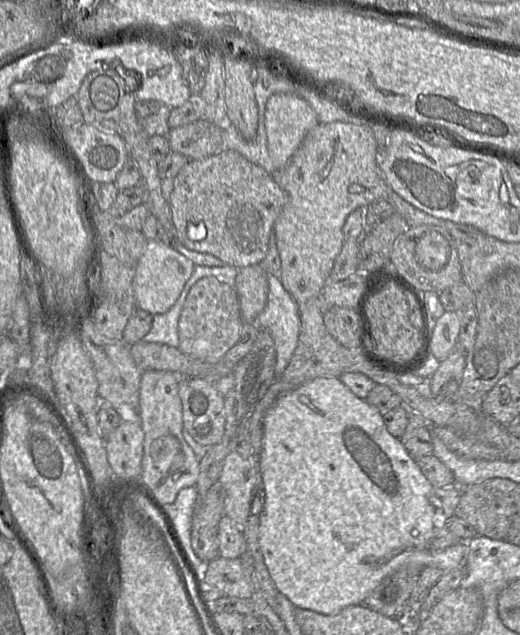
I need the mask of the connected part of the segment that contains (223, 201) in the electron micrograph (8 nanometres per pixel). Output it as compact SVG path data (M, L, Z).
M225 150L219 154L204 158L204 159L189 159L189 161L179 170L174 178L174 188L170 195L168 205L170 208L173 225L177 233L178 241L187 249L199 252L208 253L222 260L225 265L242 268L251 265L260 265L267 255L269 249L269 239L274 231L274 224L279 217L283 207L287 201L287 196L280 185L275 181L273 176L264 168L256 165L242 156L235 150Z

